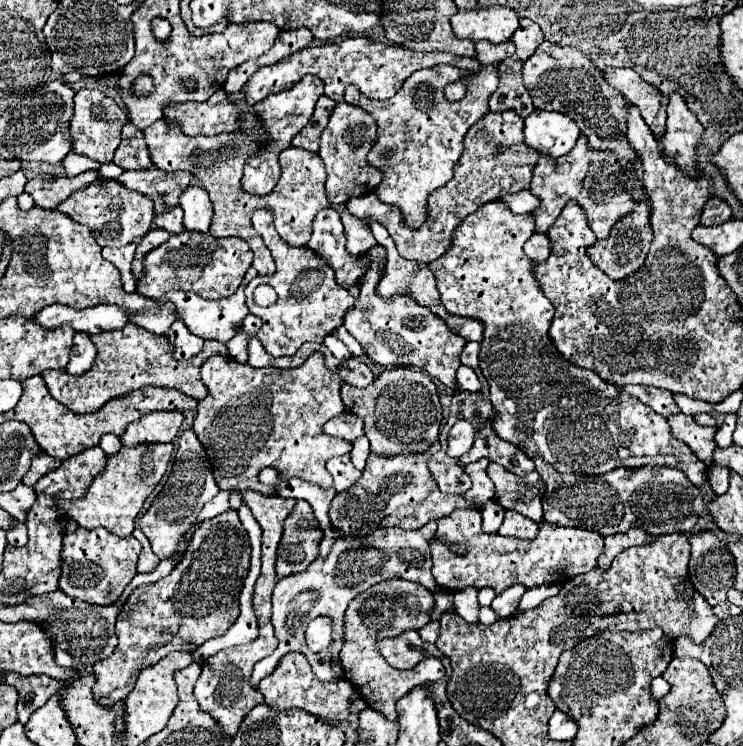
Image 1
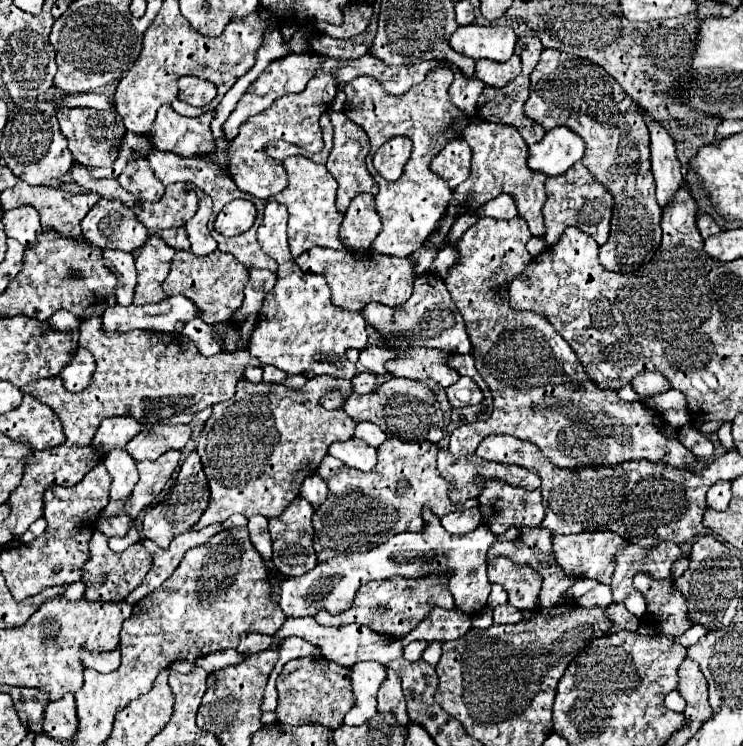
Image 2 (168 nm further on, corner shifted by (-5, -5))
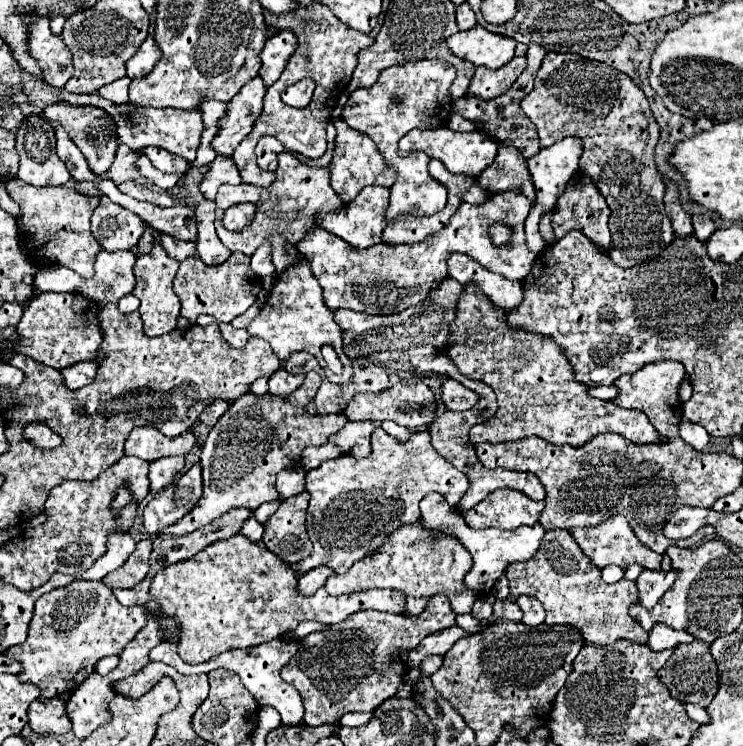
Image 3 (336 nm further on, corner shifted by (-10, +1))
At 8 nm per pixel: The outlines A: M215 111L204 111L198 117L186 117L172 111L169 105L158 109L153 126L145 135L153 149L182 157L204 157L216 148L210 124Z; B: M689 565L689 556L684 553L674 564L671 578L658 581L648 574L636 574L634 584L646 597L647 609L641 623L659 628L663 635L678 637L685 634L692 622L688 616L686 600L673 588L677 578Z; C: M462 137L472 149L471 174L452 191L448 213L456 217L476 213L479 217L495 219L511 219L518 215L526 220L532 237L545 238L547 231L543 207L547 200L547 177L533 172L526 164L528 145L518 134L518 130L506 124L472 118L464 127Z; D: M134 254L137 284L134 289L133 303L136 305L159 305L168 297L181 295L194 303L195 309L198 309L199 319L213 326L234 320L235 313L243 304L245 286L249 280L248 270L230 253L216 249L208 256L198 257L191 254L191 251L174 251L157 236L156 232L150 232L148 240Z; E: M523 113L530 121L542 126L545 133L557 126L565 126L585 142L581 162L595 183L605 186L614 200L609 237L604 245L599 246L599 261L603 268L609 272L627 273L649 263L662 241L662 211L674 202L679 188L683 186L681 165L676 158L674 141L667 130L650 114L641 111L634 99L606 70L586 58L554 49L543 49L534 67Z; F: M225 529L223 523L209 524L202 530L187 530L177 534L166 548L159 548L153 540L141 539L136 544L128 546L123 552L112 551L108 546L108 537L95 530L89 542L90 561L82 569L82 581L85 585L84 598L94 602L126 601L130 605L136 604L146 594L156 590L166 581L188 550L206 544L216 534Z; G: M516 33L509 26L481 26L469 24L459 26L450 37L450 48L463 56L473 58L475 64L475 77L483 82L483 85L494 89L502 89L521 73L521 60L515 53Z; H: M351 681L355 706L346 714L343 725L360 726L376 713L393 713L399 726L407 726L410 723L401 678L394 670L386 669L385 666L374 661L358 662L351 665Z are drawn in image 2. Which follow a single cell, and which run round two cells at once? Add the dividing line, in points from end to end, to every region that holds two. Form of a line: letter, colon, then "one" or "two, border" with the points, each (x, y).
A: one
B: one
C: two, border (474, 212), (486, 201), (502, 192), (506, 193), (513, 200), (518, 214)
D: two, border (176, 251), (167, 276), (162, 283), (162, 288), (168, 296)
E: two, border (641, 111), (650, 136), (650, 172), (654, 178), (655, 199), (662, 209)
F: two, border (141, 541), (141, 544), (152, 558), (151, 567), (125, 600)
G: two, border (514, 52), (505, 61), (494, 61), (486, 58), (480, 58), (476, 61)
H: two, border (387, 669), (385, 678), (376, 692), (377, 712)

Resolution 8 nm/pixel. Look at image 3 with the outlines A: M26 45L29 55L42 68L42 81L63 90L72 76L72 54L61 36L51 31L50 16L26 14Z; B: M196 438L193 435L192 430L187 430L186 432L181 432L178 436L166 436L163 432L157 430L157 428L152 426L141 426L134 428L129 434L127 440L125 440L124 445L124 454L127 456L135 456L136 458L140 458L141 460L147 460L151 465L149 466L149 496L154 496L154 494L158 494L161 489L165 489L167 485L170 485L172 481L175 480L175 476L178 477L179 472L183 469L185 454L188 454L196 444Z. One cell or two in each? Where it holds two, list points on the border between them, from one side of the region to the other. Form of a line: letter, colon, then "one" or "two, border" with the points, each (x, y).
A: one
B: two, border (183, 455), (169, 455), (154, 459), (150, 463)

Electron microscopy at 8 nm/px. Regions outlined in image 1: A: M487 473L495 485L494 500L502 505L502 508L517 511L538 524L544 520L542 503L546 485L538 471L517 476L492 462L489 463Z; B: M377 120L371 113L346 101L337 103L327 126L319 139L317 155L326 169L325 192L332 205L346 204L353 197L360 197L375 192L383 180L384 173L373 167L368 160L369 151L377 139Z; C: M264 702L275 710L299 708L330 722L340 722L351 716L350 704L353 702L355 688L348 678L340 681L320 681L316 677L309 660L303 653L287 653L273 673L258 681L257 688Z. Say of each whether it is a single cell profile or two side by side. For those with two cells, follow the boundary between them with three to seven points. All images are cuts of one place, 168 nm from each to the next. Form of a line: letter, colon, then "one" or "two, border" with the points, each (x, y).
A: one
B: one
C: one

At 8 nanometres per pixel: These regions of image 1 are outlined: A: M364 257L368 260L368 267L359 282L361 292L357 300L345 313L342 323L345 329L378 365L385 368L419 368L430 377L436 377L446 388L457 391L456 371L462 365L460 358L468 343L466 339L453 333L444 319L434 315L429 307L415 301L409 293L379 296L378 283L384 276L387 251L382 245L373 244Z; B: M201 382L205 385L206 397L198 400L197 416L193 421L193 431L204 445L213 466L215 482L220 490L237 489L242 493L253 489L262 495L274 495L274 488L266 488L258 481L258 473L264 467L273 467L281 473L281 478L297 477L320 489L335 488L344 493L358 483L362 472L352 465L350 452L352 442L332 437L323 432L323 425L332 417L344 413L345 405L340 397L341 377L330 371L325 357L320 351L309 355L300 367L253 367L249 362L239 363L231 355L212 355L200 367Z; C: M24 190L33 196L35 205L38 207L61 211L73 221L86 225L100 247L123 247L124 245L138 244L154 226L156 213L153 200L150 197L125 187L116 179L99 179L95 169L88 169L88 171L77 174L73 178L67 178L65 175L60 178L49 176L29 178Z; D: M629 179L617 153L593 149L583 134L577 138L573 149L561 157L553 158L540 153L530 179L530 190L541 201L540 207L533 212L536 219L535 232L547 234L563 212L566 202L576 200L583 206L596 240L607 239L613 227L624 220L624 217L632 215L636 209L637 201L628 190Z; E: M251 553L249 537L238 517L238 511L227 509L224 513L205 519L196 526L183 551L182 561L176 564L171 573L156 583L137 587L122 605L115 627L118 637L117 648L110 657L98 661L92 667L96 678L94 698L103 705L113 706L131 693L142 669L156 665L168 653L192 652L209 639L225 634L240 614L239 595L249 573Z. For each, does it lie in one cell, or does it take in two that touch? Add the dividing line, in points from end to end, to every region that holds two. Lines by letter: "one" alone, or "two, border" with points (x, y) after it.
A: one
B: two, border (349, 453), (344, 452), (333, 455), (325, 464), (334, 487)
C: two, border (97, 177), (93, 182), (74, 190), (56, 209)
D: one
E: one

